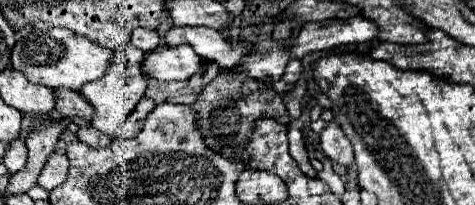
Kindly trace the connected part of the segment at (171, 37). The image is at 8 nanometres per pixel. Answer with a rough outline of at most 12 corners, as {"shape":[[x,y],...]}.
{"shape":[[172,27],[170,47],[188,43],[202,59],[232,69],[250,49],[210,27]]}

